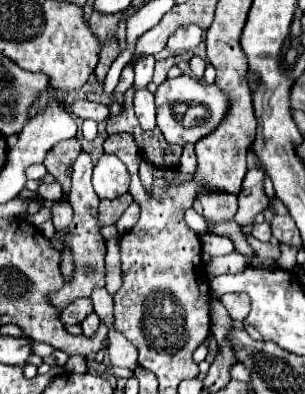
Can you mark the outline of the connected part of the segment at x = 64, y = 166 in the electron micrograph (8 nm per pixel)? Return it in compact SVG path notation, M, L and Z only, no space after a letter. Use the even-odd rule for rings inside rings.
M70 138L70 140L58 142L46 154L44 166L56 178L56 182L60 182L64 196L70 194L70 168L72 168L72 164L74 164L74 160L78 158L80 152L82 152L82 146L80 146L78 138Z

